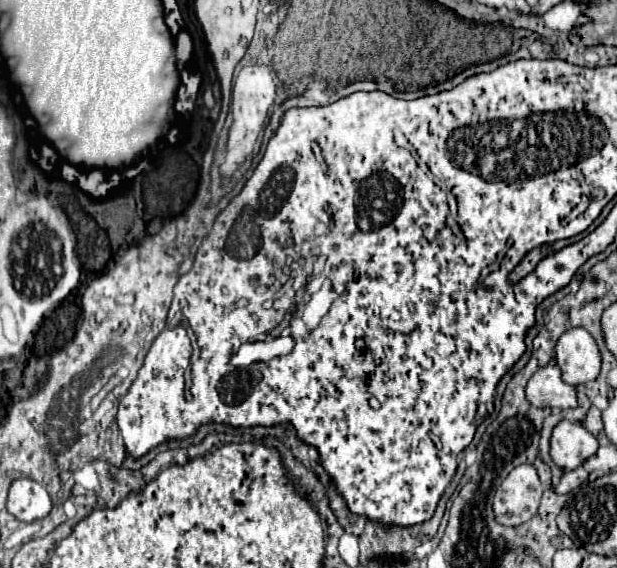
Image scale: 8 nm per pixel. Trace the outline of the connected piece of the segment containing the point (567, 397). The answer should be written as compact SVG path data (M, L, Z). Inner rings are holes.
M556 363L538 369L526 385L526 399L534 407L562 407L570 409L578 405L576 387L562 381L562 371Z

